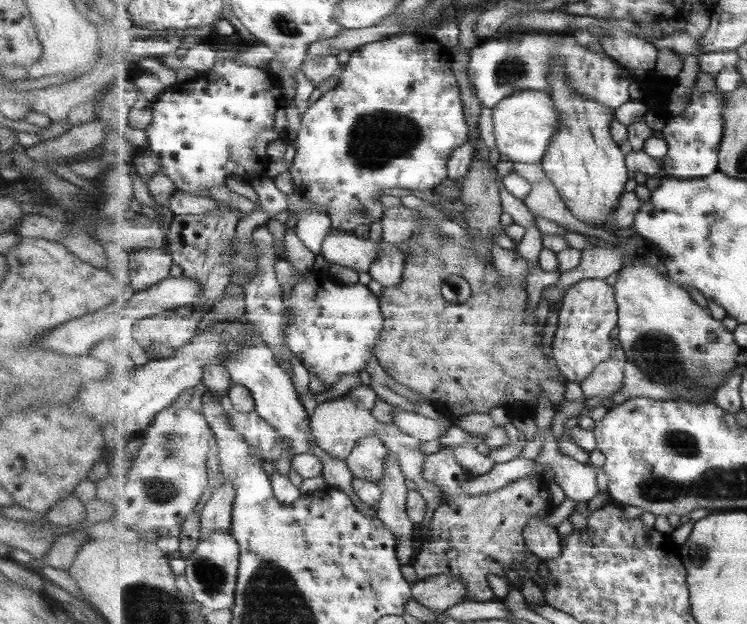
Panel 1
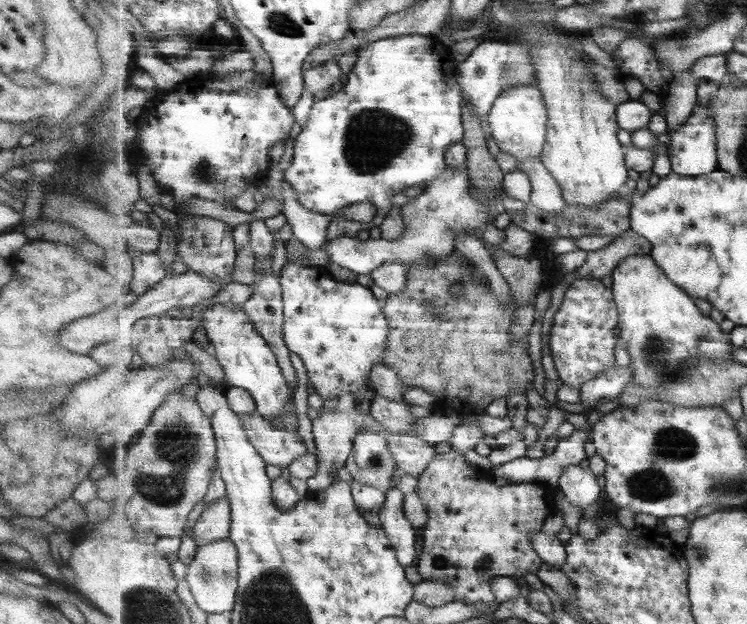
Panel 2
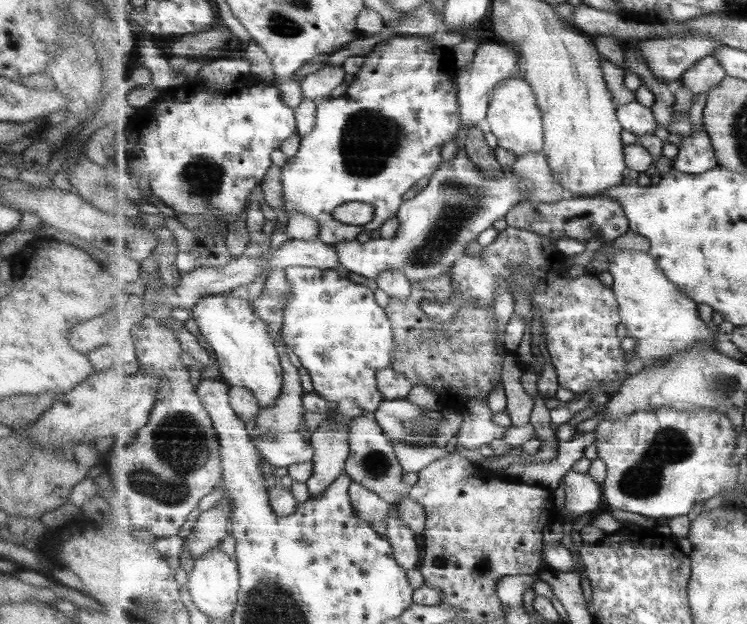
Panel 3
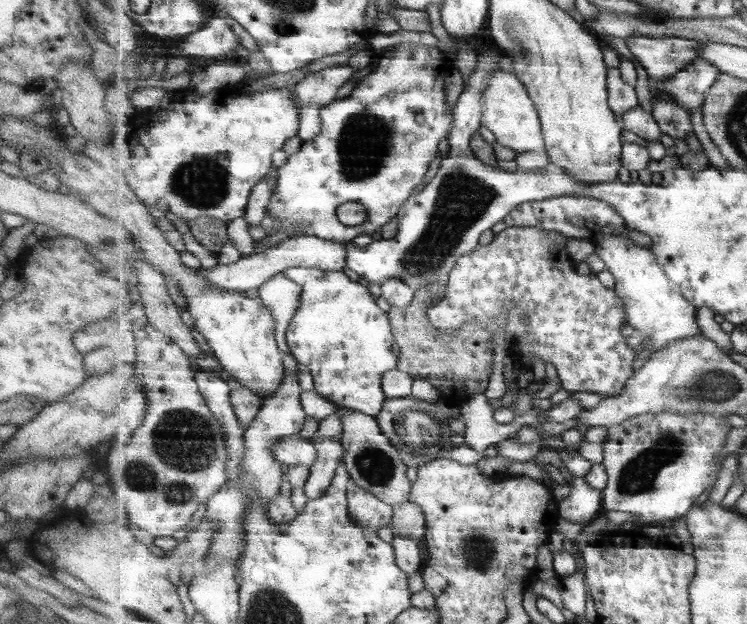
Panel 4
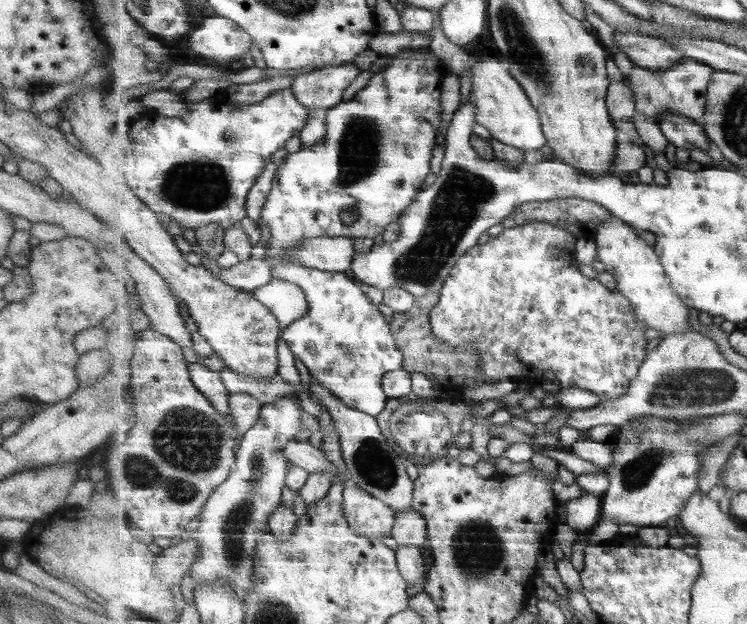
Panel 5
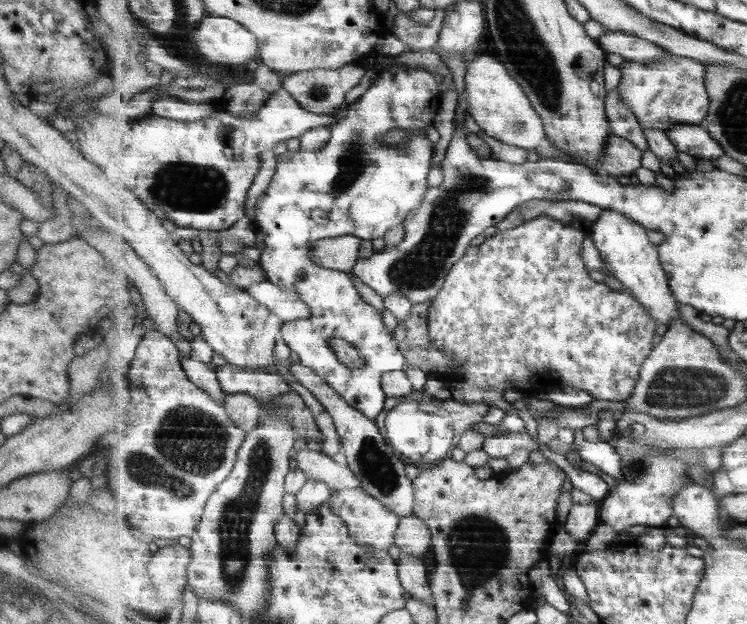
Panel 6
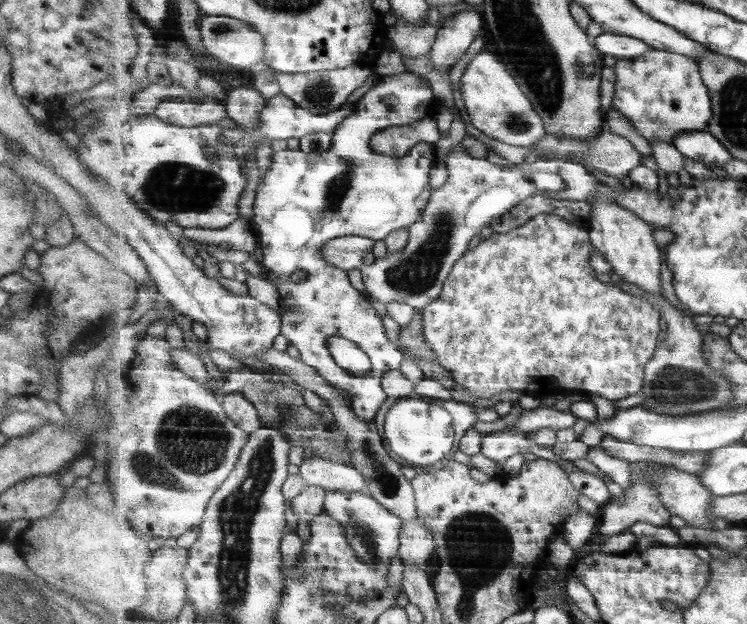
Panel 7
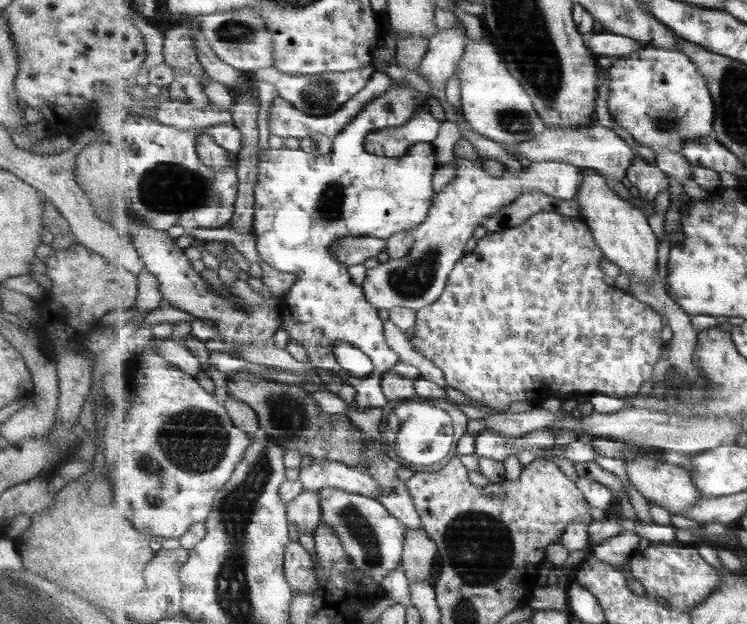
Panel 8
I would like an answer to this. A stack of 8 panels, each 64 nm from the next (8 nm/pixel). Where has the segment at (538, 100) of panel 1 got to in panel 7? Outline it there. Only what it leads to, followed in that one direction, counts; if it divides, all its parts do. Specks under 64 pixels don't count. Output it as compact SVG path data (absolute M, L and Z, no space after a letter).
M484 46L467 64L461 79L464 115L477 130L511 146L531 147L543 140L546 128L542 116L534 108L531 99L523 93L522 86L511 76L506 64Z

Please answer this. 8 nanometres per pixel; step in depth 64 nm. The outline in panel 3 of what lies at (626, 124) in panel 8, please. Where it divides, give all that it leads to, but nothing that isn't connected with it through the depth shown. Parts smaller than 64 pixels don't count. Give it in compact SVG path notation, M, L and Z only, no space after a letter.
M715 55L705 56L685 72L680 82L690 90L693 98L696 98L703 92L708 94L711 89L722 84L727 76L728 72Z

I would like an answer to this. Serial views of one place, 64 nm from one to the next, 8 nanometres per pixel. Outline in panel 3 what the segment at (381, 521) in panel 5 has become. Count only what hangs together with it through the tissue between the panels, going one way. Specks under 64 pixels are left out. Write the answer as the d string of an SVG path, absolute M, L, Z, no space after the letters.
M354 481L350 485L350 496L355 513L369 524L373 520L386 522L389 514L396 509L371 489Z

